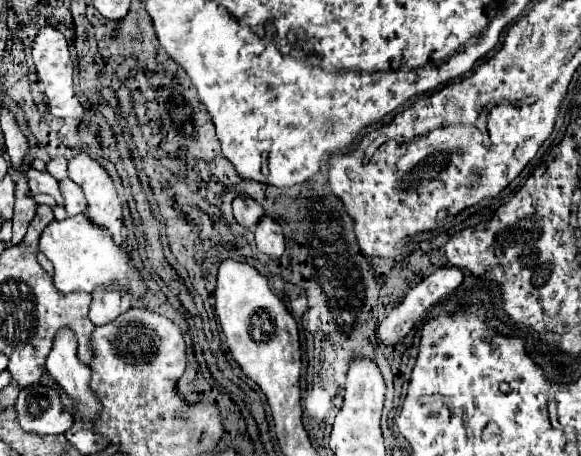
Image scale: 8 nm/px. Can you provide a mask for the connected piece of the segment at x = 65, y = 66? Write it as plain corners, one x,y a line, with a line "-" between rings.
54,26
40,28
38,36
34,38
32,58
34,58
38,80
44,84
44,96
48,98
50,114
54,114
58,118
72,118
72,120
80,122
84,118
84,114
86,114
86,108
80,104
80,100
76,98
76,92
72,88
72,72
74,72
74,68
72,68
72,56
70,56
66,36

